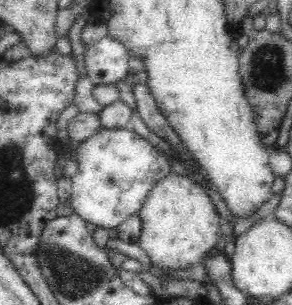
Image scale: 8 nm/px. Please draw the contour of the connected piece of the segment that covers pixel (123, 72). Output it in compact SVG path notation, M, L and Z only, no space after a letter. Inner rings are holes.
M106 35L85 48L84 64L94 85L114 85L128 76L127 48L117 39Z

